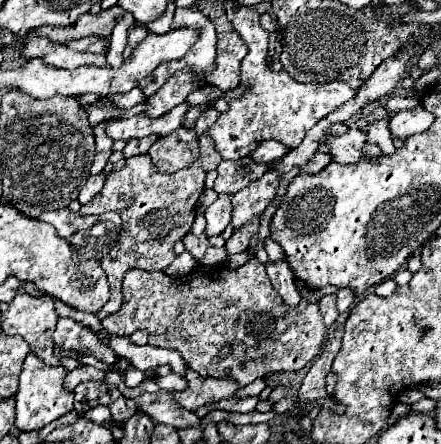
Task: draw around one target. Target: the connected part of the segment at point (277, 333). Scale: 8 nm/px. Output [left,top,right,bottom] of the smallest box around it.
[101,260,329,388]

